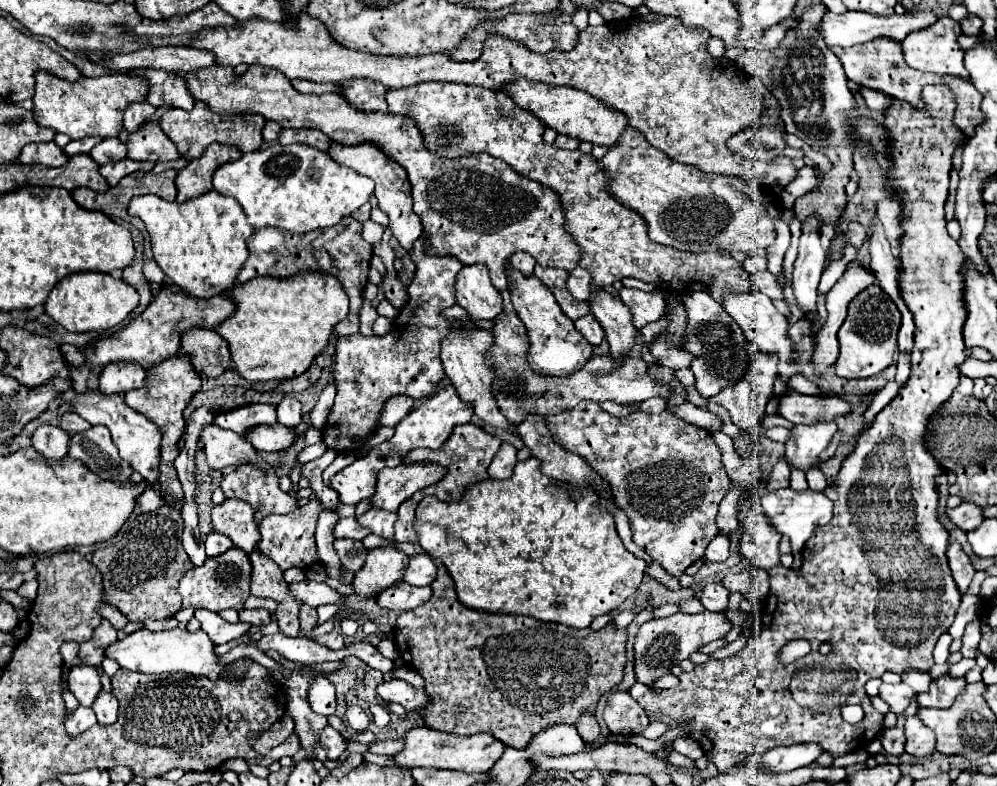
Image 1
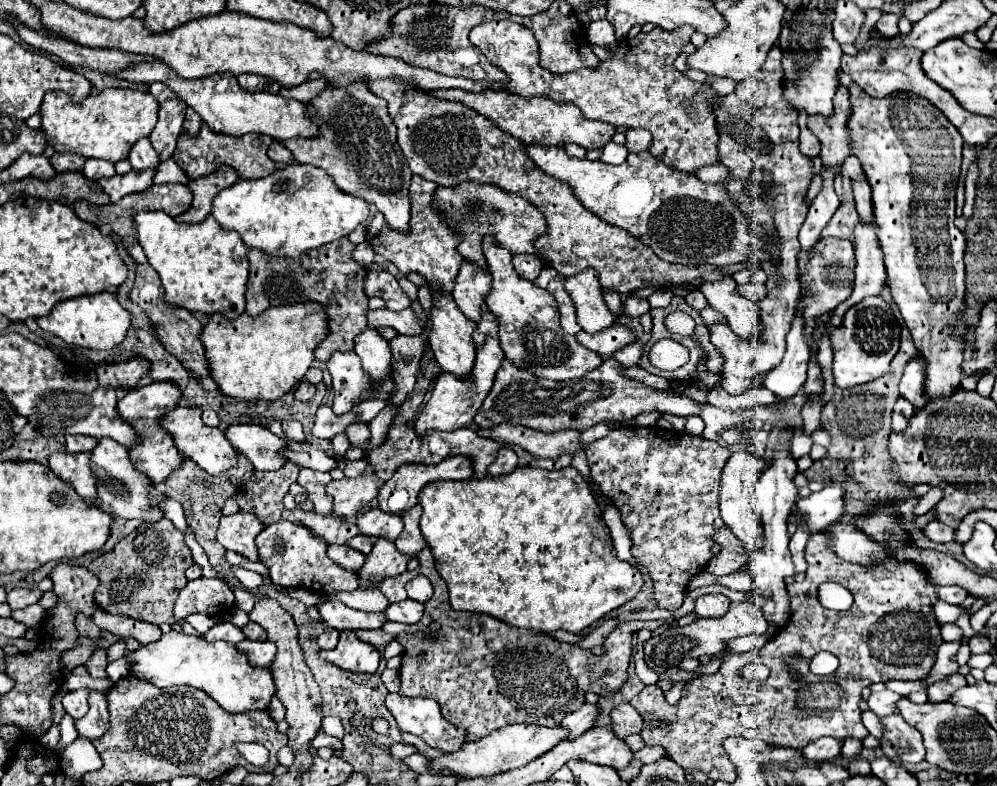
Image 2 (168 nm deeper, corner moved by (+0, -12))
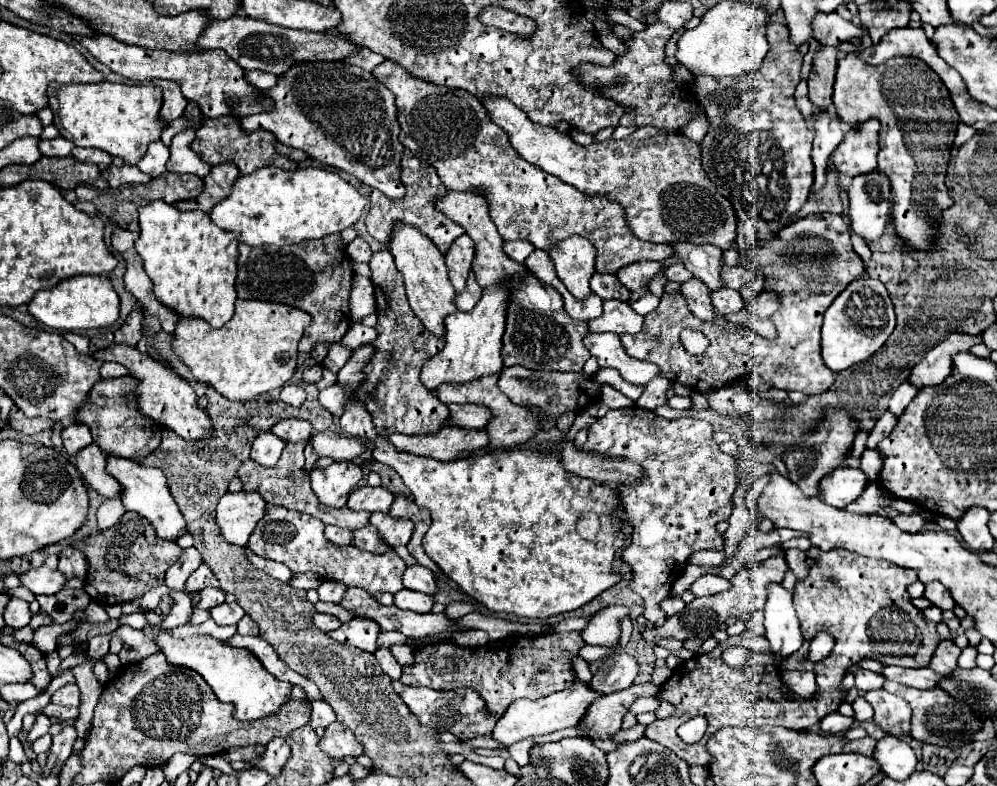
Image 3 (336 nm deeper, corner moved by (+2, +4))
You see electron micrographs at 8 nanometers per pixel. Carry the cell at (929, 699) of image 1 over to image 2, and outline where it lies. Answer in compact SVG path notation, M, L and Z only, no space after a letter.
M952 674L950 678L940 680L940 682L936 682L936 684L932 684L932 686L928 688L928 702L930 702L930 704L946 702L946 700L950 700L952 692L956 692L956 690L960 690L960 688L964 688L964 686L966 686L964 676Z

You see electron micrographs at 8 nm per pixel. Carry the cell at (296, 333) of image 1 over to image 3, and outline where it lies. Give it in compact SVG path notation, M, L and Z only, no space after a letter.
M238 300L230 322L220 330L198 318L180 318L174 330L172 350L192 370L198 382L206 382L222 396L246 402L254 396L282 388L296 370L298 340L310 324L310 316L298 308L262 300Z

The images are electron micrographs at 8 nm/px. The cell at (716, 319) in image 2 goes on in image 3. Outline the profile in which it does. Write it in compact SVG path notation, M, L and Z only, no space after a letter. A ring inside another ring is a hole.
M720 288L716 292L712 292L712 302L714 302L714 310L718 314L726 314L726 312L736 312L736 310L742 310L746 306L744 298L740 296L740 292L736 290L730 290L730 288ZM722 306L722 308L718 308Z

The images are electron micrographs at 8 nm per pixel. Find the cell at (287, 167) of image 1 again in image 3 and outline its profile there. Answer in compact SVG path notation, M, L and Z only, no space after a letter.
M268 166L240 176L232 194L214 206L210 218L218 228L234 232L244 244L284 246L340 234L358 222L366 202L368 200L336 172L322 168L298 168L288 172Z

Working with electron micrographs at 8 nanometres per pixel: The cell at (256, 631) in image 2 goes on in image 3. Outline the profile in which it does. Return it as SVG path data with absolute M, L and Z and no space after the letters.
M244 616L236 624L236 628L238 628L238 634L242 634L242 636L258 636L258 624L250 616Z

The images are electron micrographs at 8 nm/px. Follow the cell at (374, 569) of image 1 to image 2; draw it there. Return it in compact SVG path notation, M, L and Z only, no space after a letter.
M378 540L360 568L360 590L374 590L380 580L406 572L408 556L400 554L394 542Z

